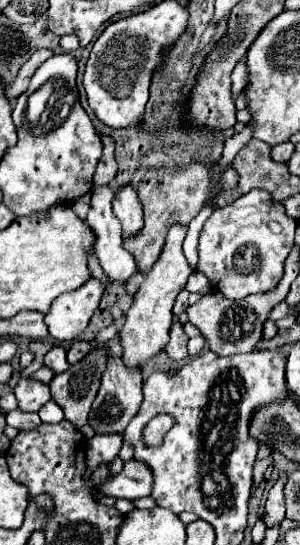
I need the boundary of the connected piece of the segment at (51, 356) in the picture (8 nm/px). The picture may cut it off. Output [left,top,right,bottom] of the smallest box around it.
[45,345,69,373]

